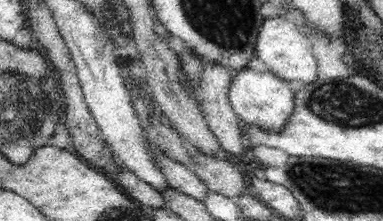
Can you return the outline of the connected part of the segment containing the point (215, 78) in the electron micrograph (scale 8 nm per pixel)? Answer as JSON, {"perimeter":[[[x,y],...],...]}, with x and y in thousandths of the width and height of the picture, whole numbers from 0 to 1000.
{"perimeter":[[[533,294],[527,357],[520,371],[517,434],[525,439],[525,493],[543,579],[567,624],[590,697],[627,706],[640,661],[627,638],[627,552],[595,443],[595,403],[606,330],[590,308]]]}

